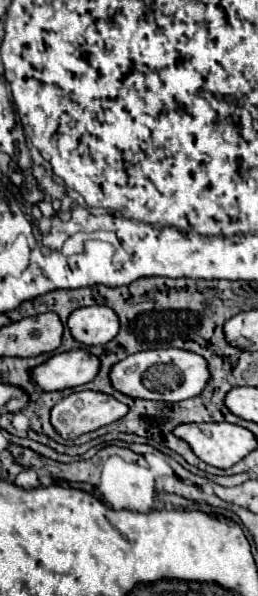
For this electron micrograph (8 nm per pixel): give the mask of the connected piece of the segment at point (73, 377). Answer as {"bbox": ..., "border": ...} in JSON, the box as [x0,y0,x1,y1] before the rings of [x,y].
{"bbox":[29,349,99,393],"border":[[[77,349],[57,353],[47,361],[35,365],[29,371],[29,377],[41,391],[51,393],[67,387],[85,385],[93,381],[97,371],[99,371],[99,359],[83,349]]]}

